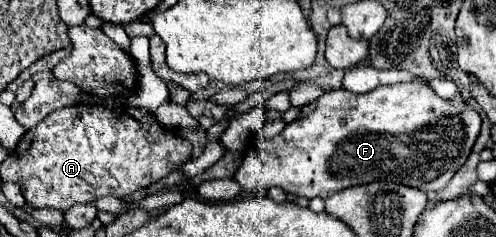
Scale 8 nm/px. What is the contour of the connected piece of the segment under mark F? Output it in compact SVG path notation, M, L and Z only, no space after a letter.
M414 80L414 82L402 82L402 84L392 84L392 86L380 86L368 94L354 94L354 92L348 92L344 88L340 90L330 90L330 92L324 92L318 100L302 106L300 110L300 116L286 124L286 128L274 136L274 138L262 138L242 160L242 164L238 166L236 174L234 174L234 180L242 186L242 190L250 192L250 190L268 190L272 186L278 186L282 188L284 192L292 192L296 196L306 196L306 198L314 198L314 196L320 196L320 198L328 198L332 192L338 192L342 188L348 188L348 186L356 186L356 184L366 184L366 182L376 182L376 180L392 180L392 182L400 182L404 186L412 186L412 188L420 188L424 192L438 192L442 190L450 178L456 174L456 170L466 162L478 134L480 134L480 114L476 110L472 110L462 98L452 98L452 100L444 100L440 96L436 96L436 92L428 86L428 84L420 84L420 80Z

